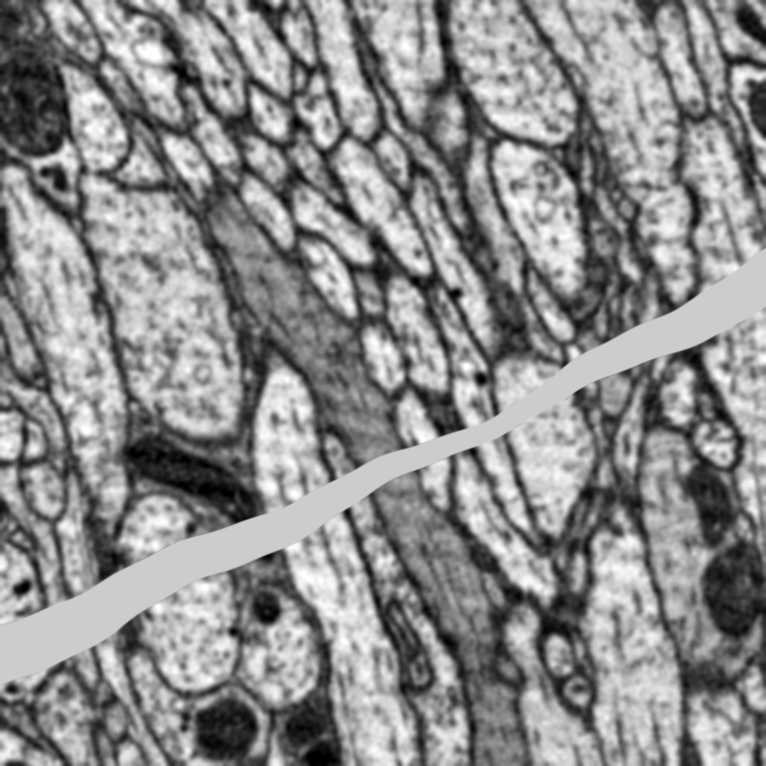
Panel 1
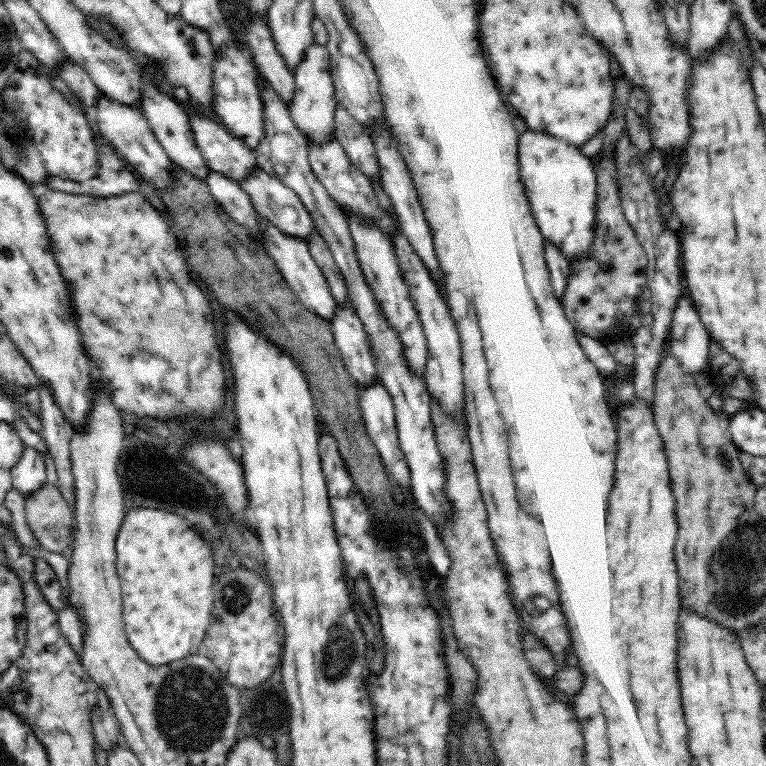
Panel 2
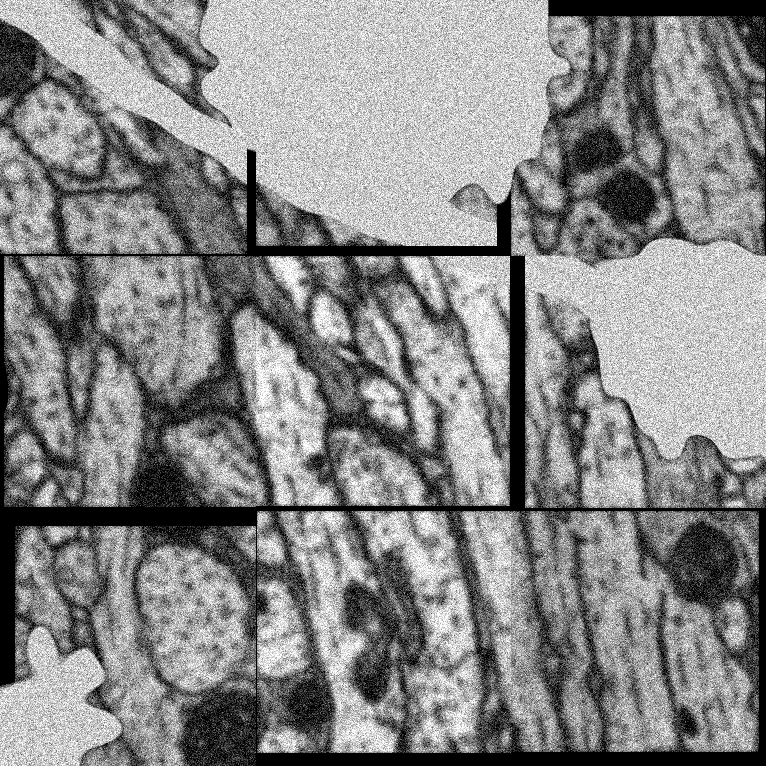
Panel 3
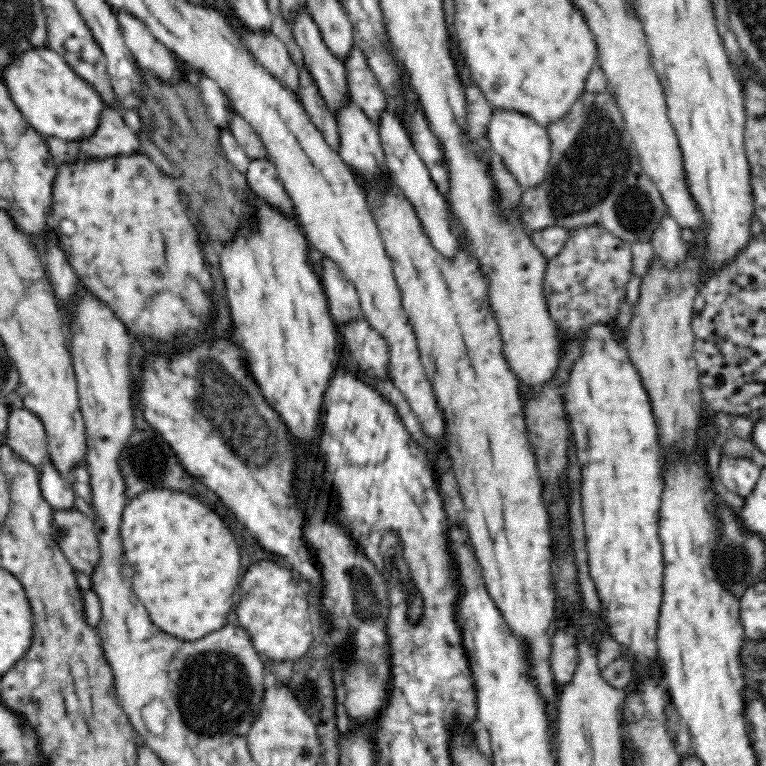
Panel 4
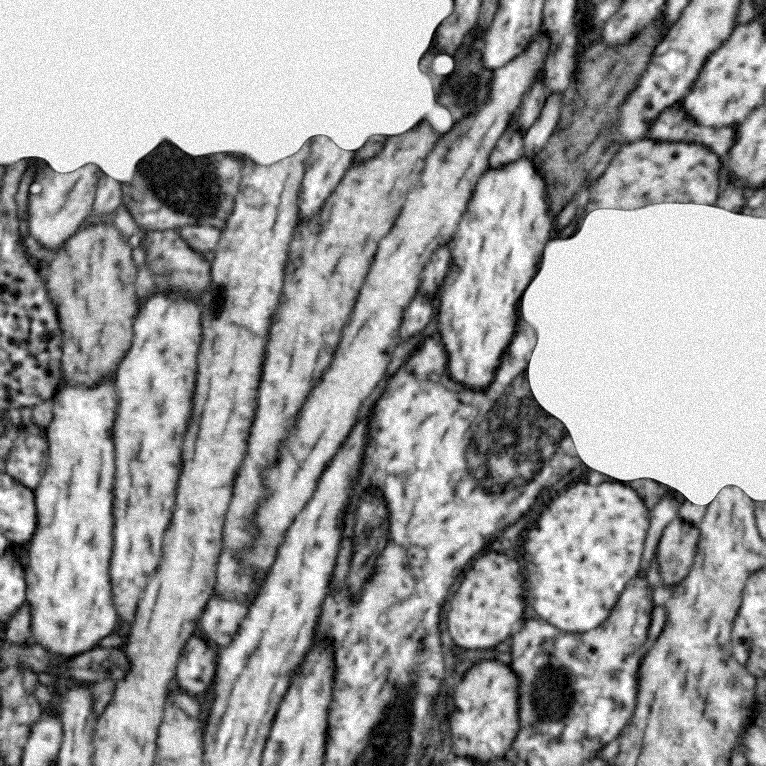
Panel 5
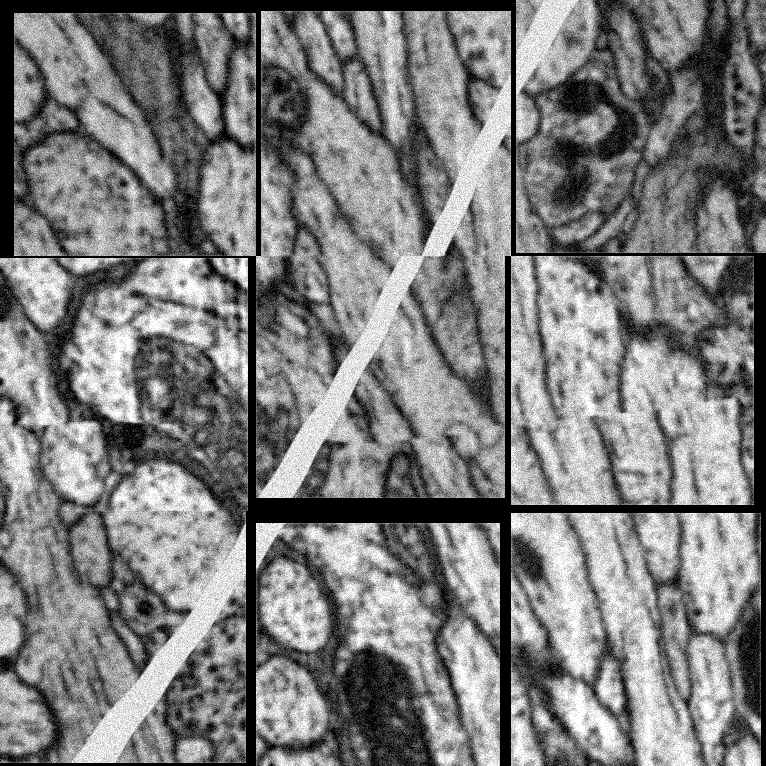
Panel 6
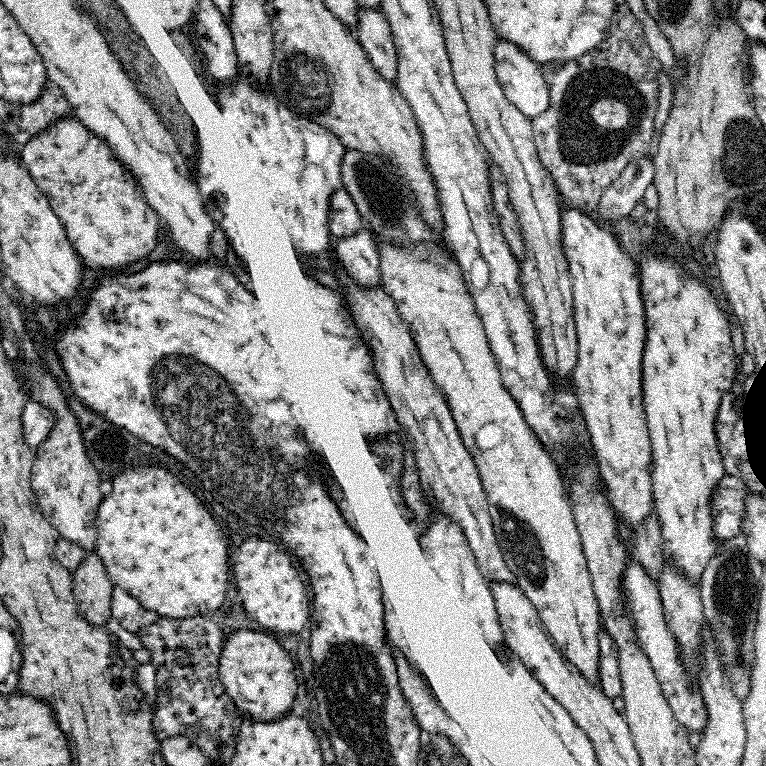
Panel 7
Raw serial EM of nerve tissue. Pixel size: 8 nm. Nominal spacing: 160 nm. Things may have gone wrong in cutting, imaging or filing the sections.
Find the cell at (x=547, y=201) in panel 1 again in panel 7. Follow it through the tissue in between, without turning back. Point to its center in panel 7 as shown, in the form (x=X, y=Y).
(x=520, y=78)

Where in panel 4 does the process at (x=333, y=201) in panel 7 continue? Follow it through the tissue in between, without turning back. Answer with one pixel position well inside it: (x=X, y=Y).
(x=343, y=299)

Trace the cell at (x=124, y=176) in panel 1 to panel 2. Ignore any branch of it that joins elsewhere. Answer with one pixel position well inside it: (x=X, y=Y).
(x=113, y=177)

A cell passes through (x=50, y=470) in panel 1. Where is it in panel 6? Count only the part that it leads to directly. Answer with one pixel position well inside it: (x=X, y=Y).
(x=94, y=559)

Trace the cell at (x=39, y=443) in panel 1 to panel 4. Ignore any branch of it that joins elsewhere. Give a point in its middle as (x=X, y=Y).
(x=58, y=490)

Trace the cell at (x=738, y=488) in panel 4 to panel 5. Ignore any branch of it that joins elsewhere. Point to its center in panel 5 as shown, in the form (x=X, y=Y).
(x=26, y=462)

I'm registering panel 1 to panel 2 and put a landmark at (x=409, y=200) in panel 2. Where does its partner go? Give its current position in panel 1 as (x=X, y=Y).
(x=421, y=173)

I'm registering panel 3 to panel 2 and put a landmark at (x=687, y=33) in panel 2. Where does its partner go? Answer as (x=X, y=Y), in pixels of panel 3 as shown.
(x=657, y=33)

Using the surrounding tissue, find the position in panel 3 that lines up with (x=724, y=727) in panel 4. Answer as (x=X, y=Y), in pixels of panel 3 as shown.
(x=722, y=730)

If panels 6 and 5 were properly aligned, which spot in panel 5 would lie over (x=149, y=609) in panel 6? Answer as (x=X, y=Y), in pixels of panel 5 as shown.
(x=609, y=621)

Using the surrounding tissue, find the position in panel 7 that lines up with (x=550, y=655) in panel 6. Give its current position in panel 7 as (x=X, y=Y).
(x=540, y=627)

